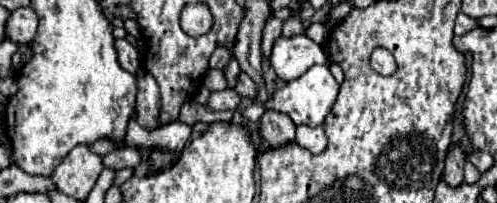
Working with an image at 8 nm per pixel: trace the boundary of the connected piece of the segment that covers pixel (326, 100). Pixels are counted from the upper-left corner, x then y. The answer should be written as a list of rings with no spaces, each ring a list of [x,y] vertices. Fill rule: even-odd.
[[[313,66],[303,76],[299,76],[297,80],[291,80],[285,86],[277,88],[267,102],[263,102],[263,104],[253,102],[243,112],[243,116],[245,116],[245,120],[257,122],[263,116],[265,110],[277,110],[277,112],[287,114],[297,126],[301,126],[301,124],[305,124],[305,126],[321,126],[325,116],[331,112],[331,108],[333,108],[333,104],[337,100],[337,94],[339,94],[339,84],[333,78],[333,74],[329,72],[329,68],[327,66]]]

